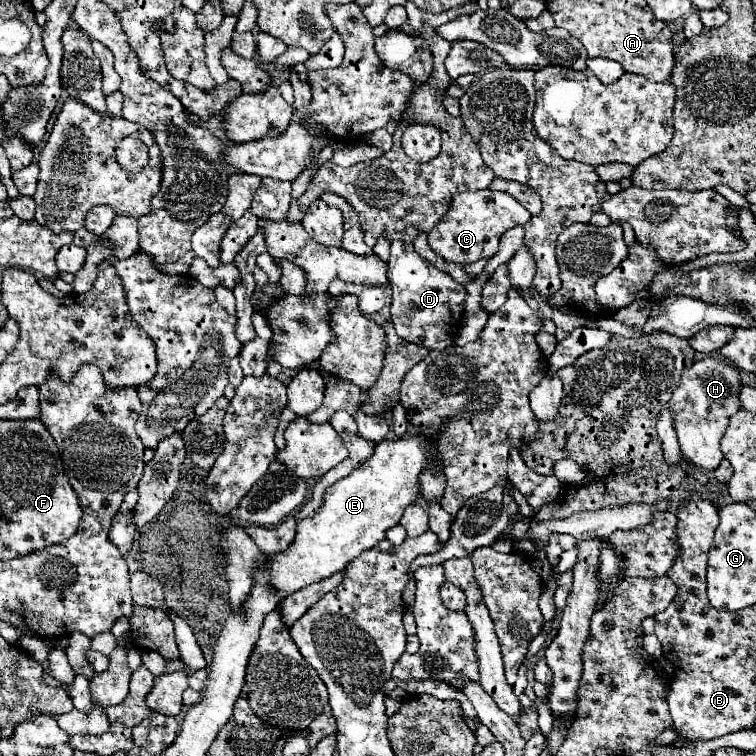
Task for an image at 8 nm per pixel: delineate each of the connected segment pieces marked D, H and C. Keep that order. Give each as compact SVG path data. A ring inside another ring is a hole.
M399 240L391 242L387 278L393 288L391 322L395 324L397 334L403 340L425 346L429 350L443 350L451 346L463 322L463 284L457 284L449 274L423 260L411 244Z
M705 356L683 372L679 386L671 394L669 408L675 418L675 432L679 438L681 452L685 458L689 458L691 464L703 468L705 472L715 470L723 460L719 440L723 438L729 426L729 418L741 408L741 386L743 382L735 366L731 366L723 356Z
M489 188L479 192L459 192L451 200L447 214L427 234L427 242L435 254L453 264L469 264L481 258L491 258L497 252L499 238L505 230L523 226L531 214L505 192L493 192Z

